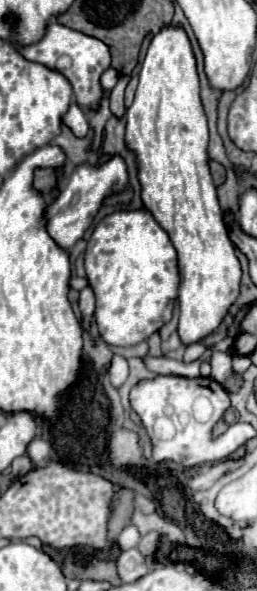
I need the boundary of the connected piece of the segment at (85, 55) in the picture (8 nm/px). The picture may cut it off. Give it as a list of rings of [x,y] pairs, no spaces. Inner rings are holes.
[[[50,18],[50,22],[46,24],[46,32],[44,36],[34,42],[34,44],[28,44],[28,46],[20,46],[18,48],[20,54],[26,58],[26,60],[32,60],[32,62],[38,62],[50,70],[56,70],[60,72],[72,86],[72,94],[74,94],[74,100],[78,106],[84,106],[84,108],[98,108],[98,102],[102,98],[102,86],[100,86],[100,74],[110,68],[110,52],[108,52],[108,46],[104,42],[100,42],[98,38],[92,38],[92,36],[86,36],[82,32],[76,32],[68,26],[62,26],[58,24],[54,18]],[[62,58],[68,58],[68,66],[62,66]]]

